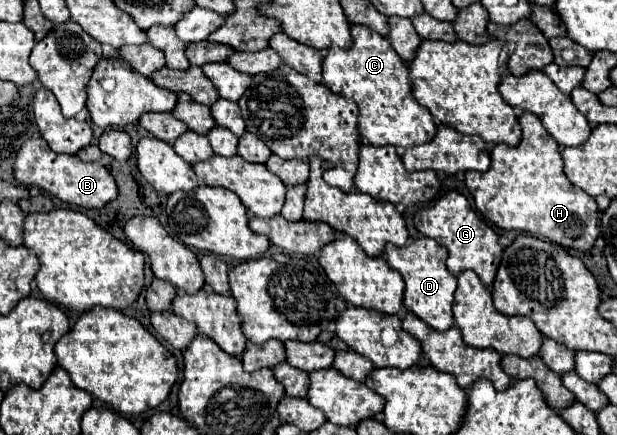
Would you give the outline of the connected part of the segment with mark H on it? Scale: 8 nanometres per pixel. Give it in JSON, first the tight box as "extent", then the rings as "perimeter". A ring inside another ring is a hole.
{"extent":[466,112,598,252],"perimeter":[[[532,112],[518,116],[522,140],[518,146],[496,144],[492,164],[486,172],[466,172],[466,186],[482,218],[504,230],[522,230],[536,238],[550,240],[564,248],[586,252],[598,236],[598,206],[590,194],[576,188],[562,172],[558,142],[546,132],[540,118]]]}

